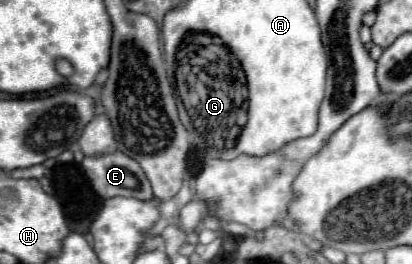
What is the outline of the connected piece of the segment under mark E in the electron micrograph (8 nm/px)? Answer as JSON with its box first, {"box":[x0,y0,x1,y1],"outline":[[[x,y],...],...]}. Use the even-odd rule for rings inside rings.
{"box":[82,151,152,201],"outline":[[[120,151],[102,155],[98,159],[84,157],[82,169],[92,183],[92,189],[108,199],[108,197],[134,197],[140,201],[150,201],[152,187],[146,179],[138,161],[122,155]]]}

